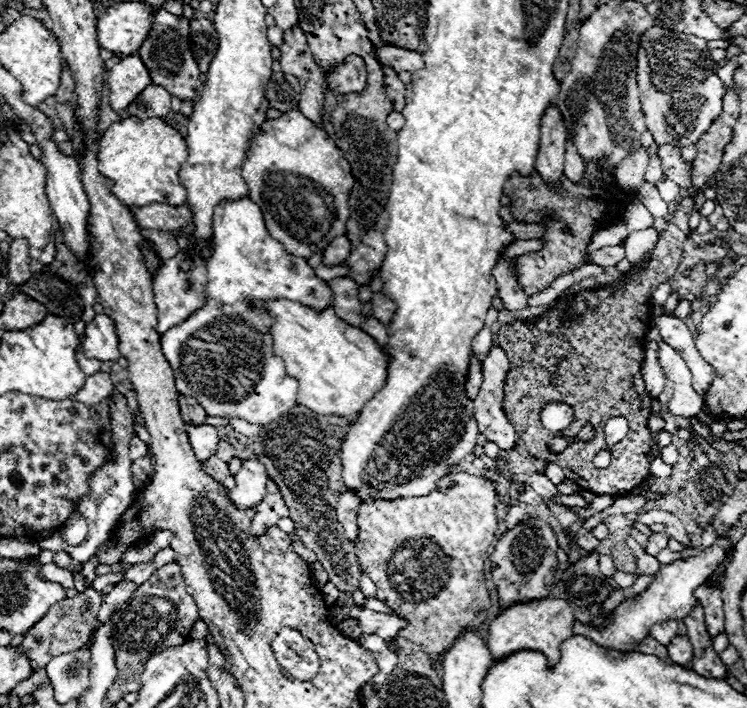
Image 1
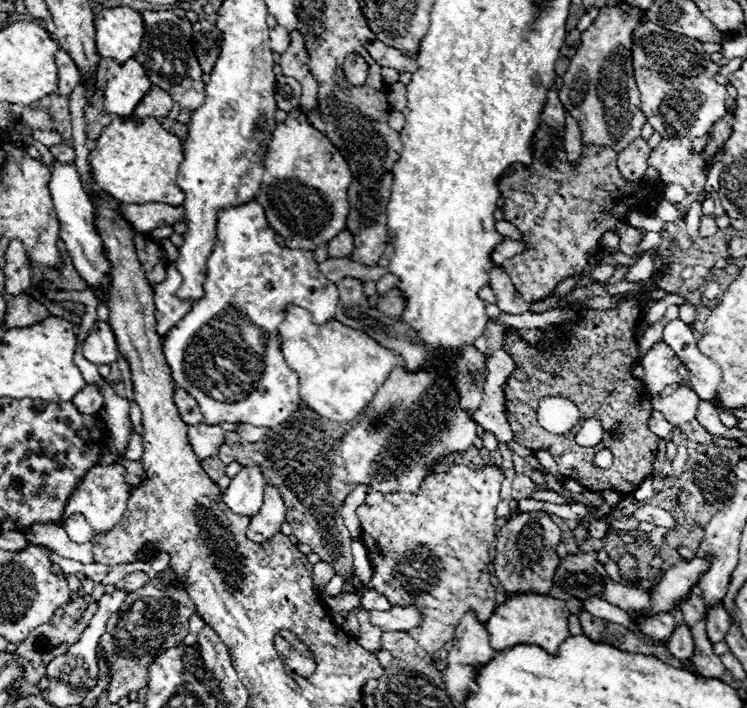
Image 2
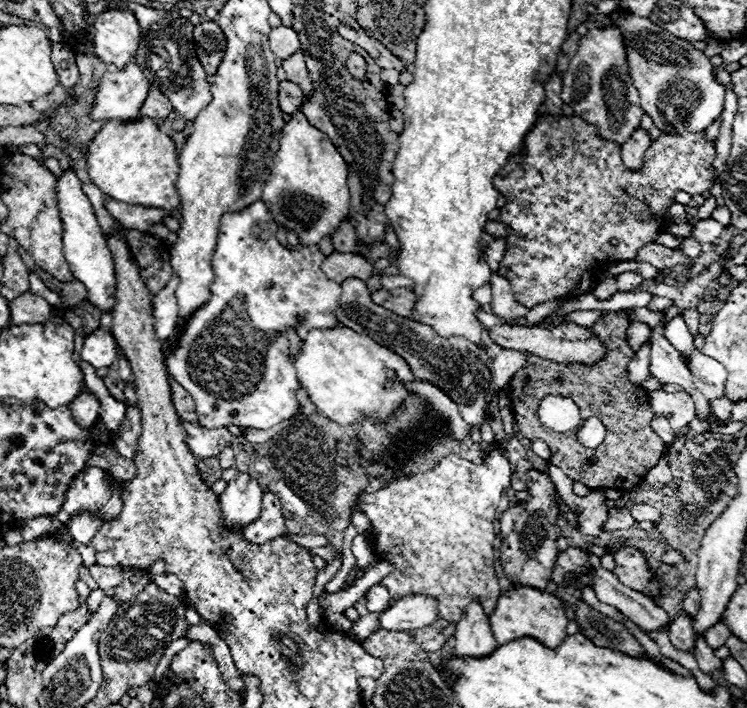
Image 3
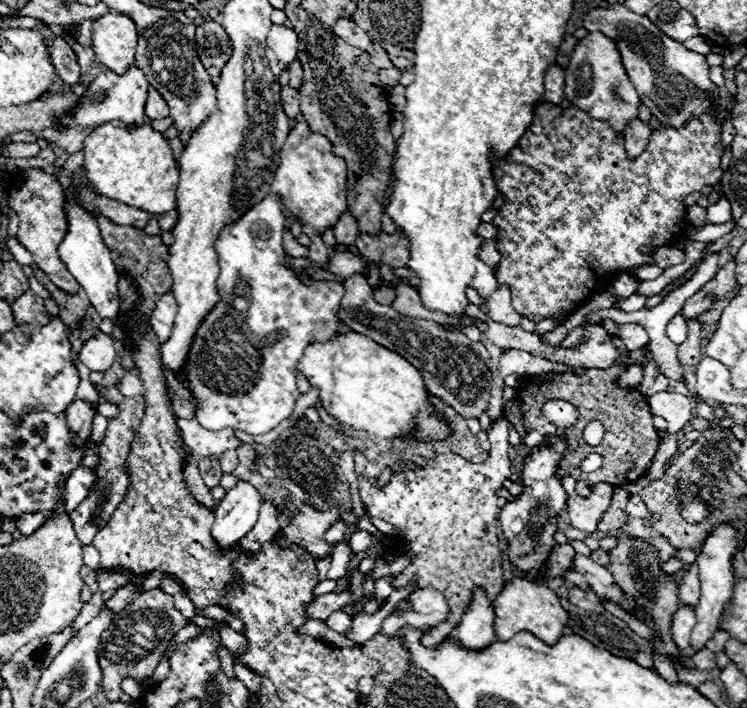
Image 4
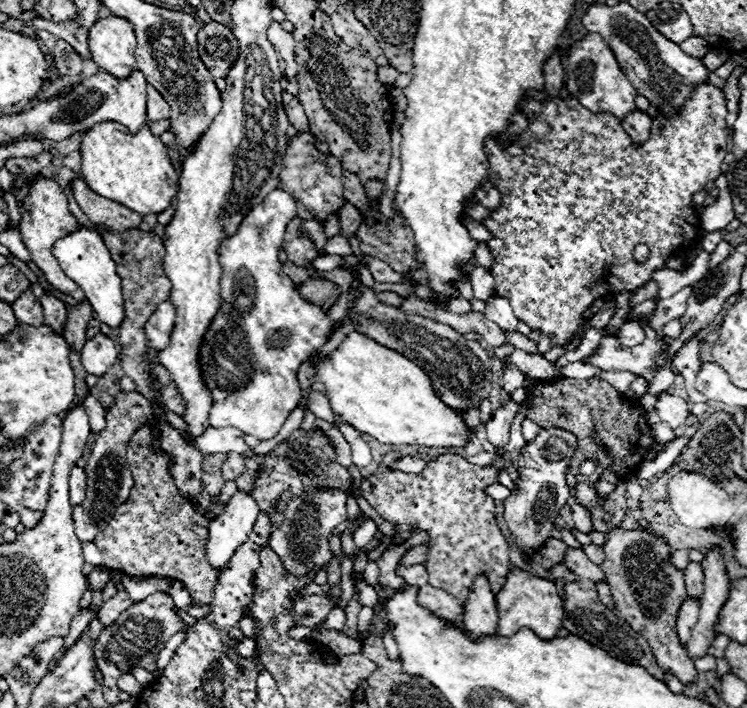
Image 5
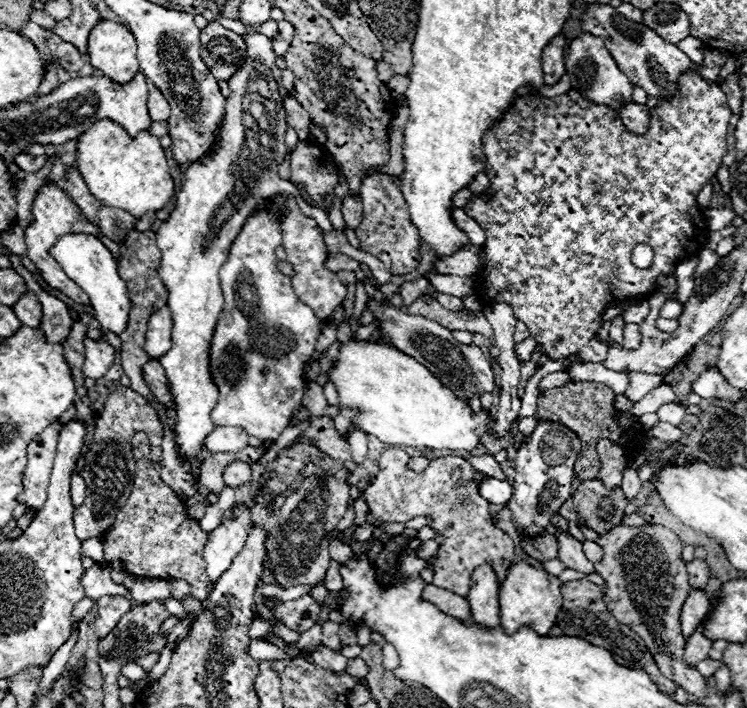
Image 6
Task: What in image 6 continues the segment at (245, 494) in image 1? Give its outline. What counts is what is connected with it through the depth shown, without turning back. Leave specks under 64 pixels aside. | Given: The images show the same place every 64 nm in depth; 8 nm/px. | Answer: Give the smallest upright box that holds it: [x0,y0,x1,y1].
[204,504,252,586]

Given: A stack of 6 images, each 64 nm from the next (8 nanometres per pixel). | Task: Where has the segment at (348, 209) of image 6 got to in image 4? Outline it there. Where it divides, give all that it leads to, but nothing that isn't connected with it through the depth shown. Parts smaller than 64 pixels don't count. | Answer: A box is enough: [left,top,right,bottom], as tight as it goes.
[334,212,360,248]

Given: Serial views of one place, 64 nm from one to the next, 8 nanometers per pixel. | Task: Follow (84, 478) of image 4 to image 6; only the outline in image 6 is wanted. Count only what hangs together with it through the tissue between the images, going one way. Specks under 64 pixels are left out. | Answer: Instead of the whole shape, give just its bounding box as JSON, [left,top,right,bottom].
[70,472,86,506]

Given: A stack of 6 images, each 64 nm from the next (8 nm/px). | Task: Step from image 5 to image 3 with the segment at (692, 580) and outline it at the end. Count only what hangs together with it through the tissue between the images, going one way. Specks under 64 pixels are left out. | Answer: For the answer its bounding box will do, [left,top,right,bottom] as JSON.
[682,588,700,618]

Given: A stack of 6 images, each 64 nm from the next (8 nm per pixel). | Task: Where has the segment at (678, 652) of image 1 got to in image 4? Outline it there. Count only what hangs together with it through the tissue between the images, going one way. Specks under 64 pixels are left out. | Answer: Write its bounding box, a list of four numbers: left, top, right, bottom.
[670,606,696,650]

